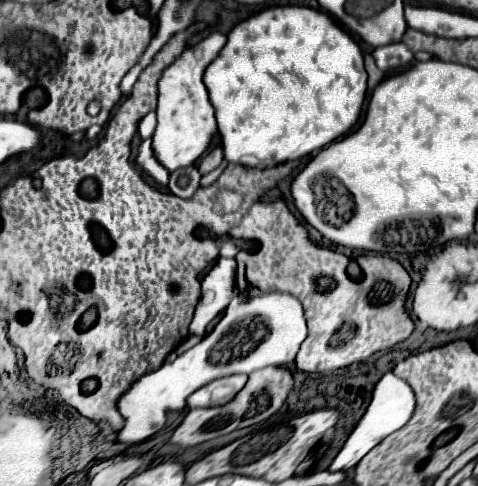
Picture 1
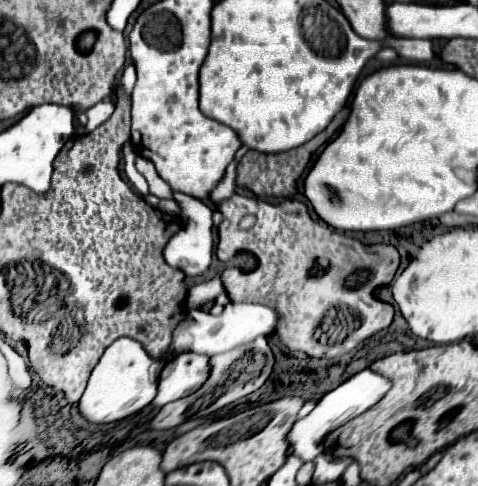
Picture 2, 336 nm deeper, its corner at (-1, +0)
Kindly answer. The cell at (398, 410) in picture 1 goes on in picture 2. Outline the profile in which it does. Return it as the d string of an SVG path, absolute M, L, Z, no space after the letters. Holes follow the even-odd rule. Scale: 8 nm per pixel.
M364 369L360 373L356 373L354 377L350 377L348 381L344 381L342 385L338 385L336 389L332 389L330 393L326 393L314 407L314 411L304 417L304 419L298 419L290 431L290 445L292 445L292 453L296 457L300 457L302 461L314 461L318 455L322 455L324 447L324 439L338 427L346 425L348 421L352 421L354 417L366 413L370 407L374 407L388 391L390 391L390 379L370 371L370 369Z

